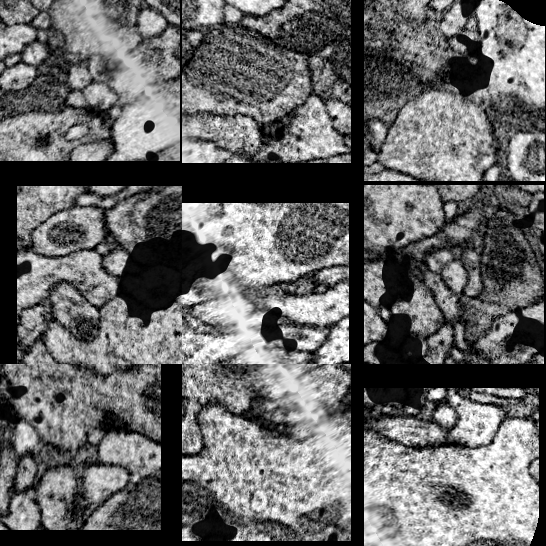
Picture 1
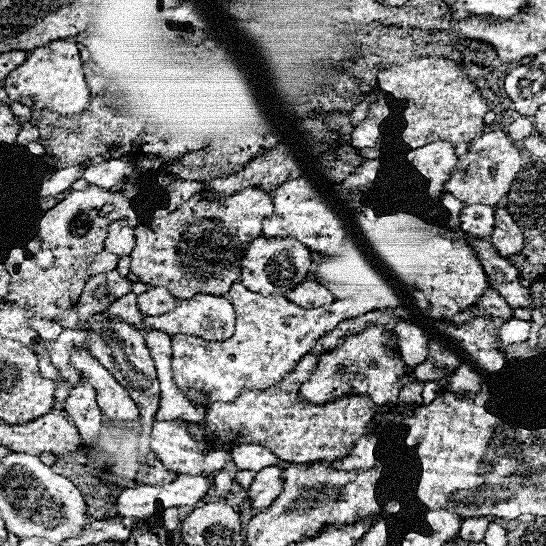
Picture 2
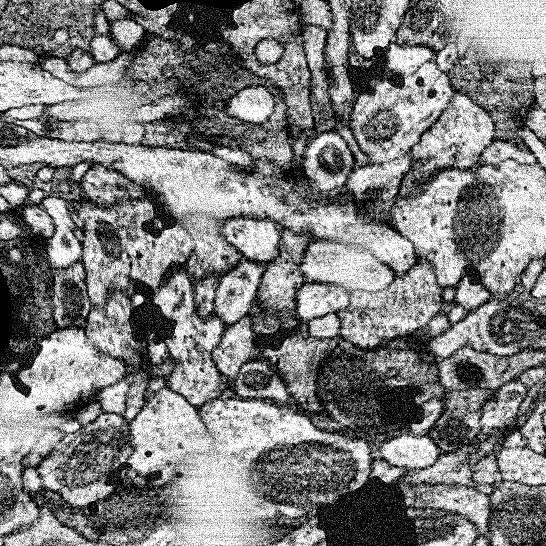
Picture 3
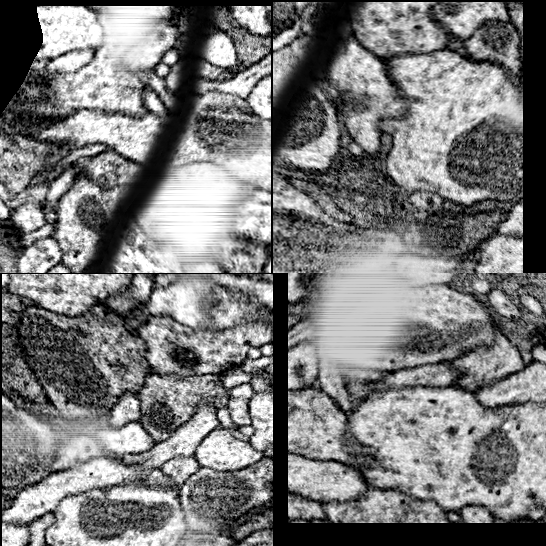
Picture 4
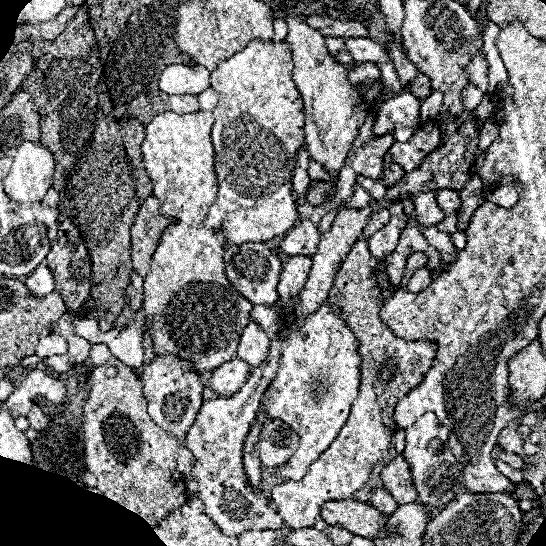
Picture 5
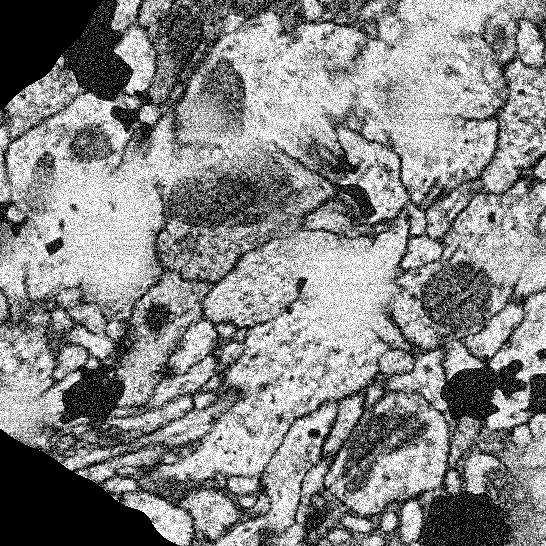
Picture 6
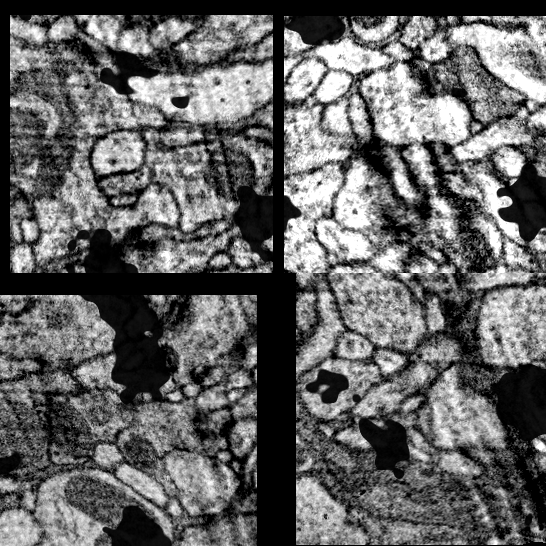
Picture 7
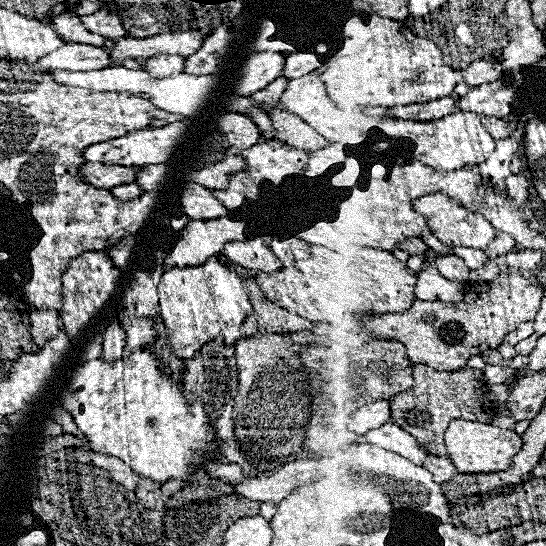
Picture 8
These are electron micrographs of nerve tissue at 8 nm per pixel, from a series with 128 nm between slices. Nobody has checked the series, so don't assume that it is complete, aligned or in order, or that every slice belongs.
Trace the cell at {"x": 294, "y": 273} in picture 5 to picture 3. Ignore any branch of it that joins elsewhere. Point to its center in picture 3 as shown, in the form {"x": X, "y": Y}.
{"x": 257, "y": 239}

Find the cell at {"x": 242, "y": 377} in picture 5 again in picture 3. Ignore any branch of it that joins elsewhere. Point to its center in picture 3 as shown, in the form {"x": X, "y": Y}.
{"x": 470, "y": 293}

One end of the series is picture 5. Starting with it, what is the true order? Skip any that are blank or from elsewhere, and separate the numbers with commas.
5, 1, 2, 7, 8, 6, 4, 3

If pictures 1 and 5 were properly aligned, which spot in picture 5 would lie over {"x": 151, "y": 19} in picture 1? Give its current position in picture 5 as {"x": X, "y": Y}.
{"x": 42, "y": 274}

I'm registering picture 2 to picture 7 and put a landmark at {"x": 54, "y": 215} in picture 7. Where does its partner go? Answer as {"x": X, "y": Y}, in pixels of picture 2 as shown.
{"x": 495, "y": 349}

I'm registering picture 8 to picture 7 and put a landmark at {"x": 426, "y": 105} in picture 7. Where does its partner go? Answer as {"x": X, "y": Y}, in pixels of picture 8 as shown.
{"x": 405, "y": 67}

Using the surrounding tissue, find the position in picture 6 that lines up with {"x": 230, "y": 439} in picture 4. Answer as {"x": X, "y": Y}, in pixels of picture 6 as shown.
{"x": 67, "y": 280}

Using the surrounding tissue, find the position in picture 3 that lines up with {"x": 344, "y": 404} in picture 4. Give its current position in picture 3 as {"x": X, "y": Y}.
{"x": 370, "y": 194}

